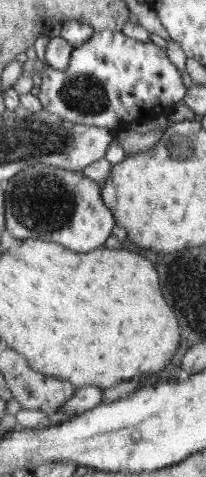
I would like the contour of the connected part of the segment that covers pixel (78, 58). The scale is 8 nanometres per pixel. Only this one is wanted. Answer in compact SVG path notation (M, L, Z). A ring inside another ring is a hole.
M119 30L95 31L89 41L74 48L67 69L60 70L47 65L40 75L42 83L38 96L42 101L43 109L57 114L61 121L103 128L121 127L121 125L126 128L133 121L149 121L159 116L167 117L172 113L173 105L177 101L183 101L186 95L179 71L167 61L165 53L159 47L155 47L150 41L127 39L127 36Z

